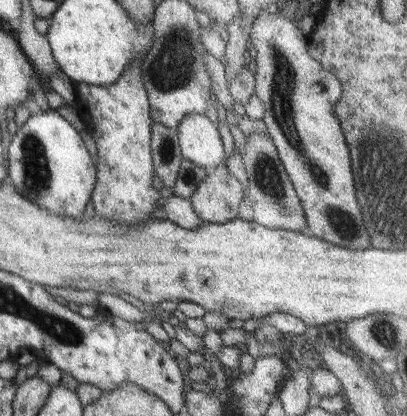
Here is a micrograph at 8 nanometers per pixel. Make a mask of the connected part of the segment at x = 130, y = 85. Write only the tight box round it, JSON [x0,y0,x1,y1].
[76,55,163,226]

